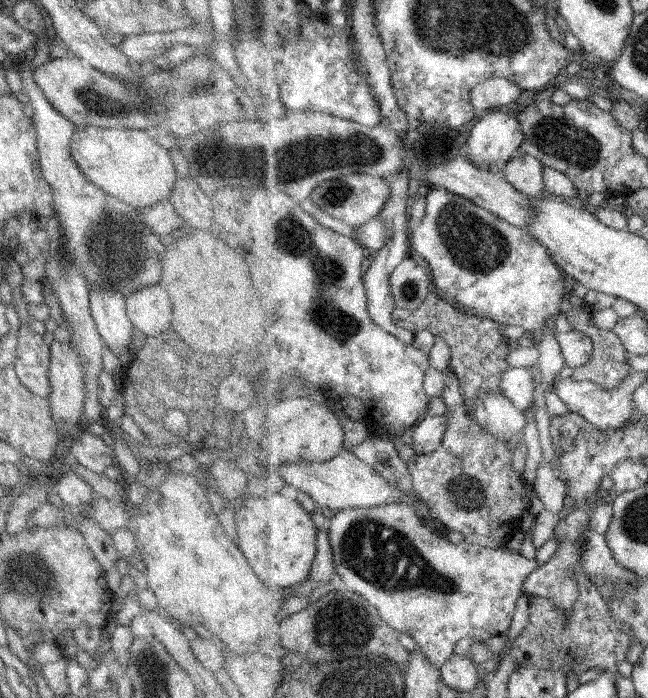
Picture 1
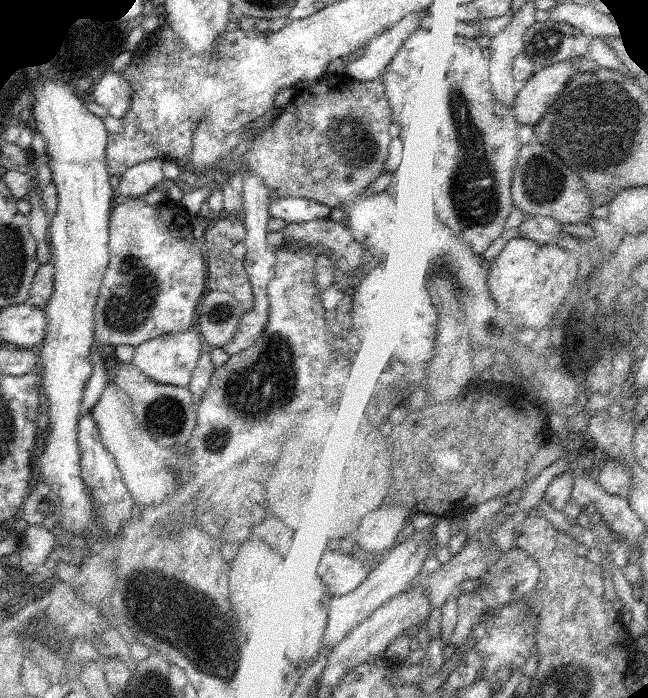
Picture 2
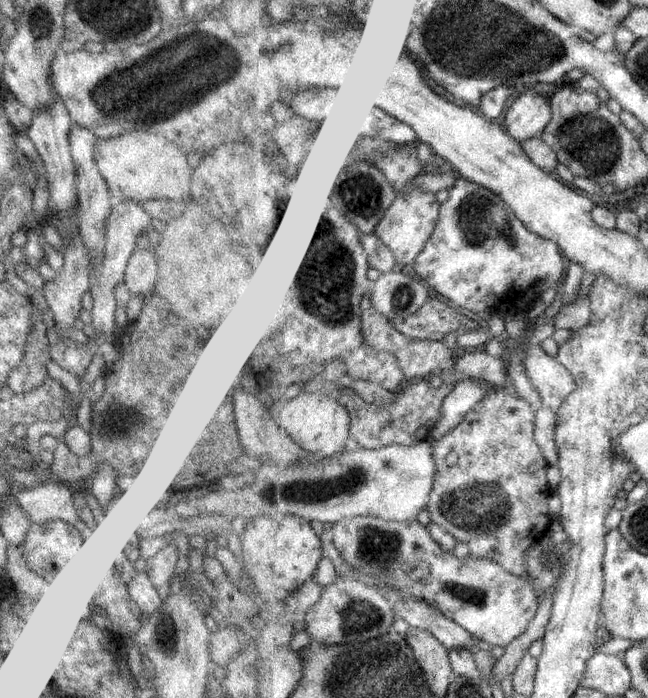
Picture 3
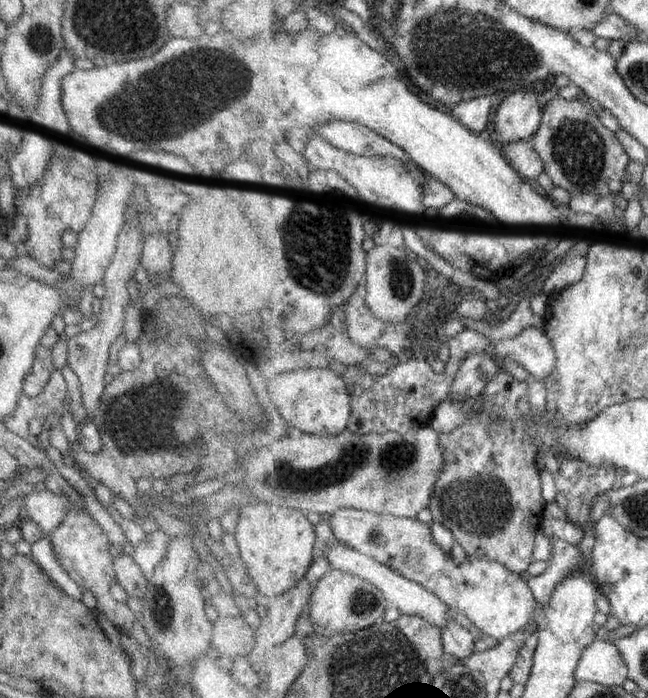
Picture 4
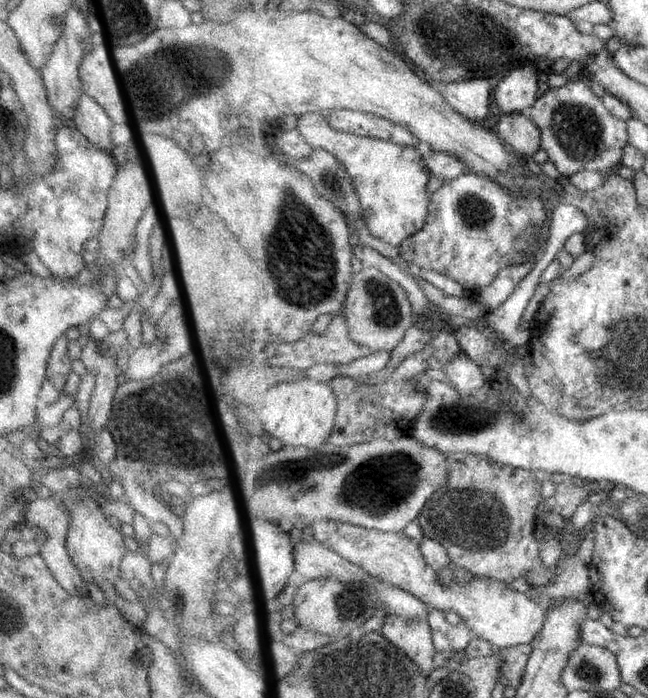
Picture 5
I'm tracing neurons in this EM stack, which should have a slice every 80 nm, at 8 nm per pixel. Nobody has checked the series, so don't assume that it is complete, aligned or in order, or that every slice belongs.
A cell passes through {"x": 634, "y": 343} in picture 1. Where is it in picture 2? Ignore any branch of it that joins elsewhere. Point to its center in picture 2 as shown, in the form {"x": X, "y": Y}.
{"x": 113, "y": 90}

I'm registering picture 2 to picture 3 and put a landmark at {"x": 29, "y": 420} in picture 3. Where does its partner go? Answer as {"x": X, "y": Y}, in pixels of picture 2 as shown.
{"x": 562, "y": 545}

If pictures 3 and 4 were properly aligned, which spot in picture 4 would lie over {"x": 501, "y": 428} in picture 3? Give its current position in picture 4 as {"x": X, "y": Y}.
{"x": 497, "y": 416}

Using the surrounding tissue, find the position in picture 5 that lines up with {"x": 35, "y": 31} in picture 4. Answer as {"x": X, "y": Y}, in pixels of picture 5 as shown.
{"x": 47, "y": 13}

